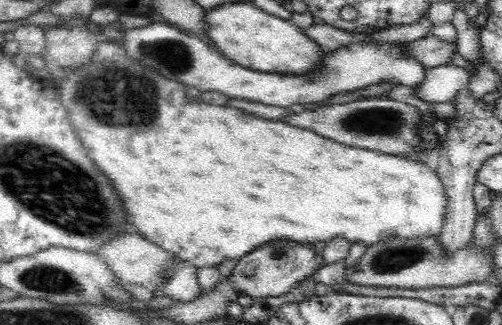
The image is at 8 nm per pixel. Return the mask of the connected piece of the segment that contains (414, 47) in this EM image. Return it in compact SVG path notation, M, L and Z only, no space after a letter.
M432 33L407 43L406 50L426 68L451 64L451 57L457 52L455 43L445 43Z

